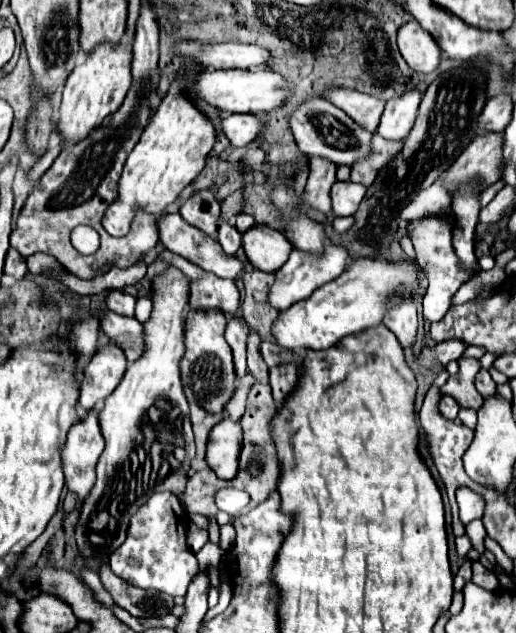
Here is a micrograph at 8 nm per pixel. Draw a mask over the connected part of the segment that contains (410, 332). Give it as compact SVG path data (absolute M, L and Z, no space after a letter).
M407 300L401 306L395 306L393 310L389 310L383 324L397 336L397 340L401 342L403 348L411 348L415 344L417 326L419 326L415 302Z

